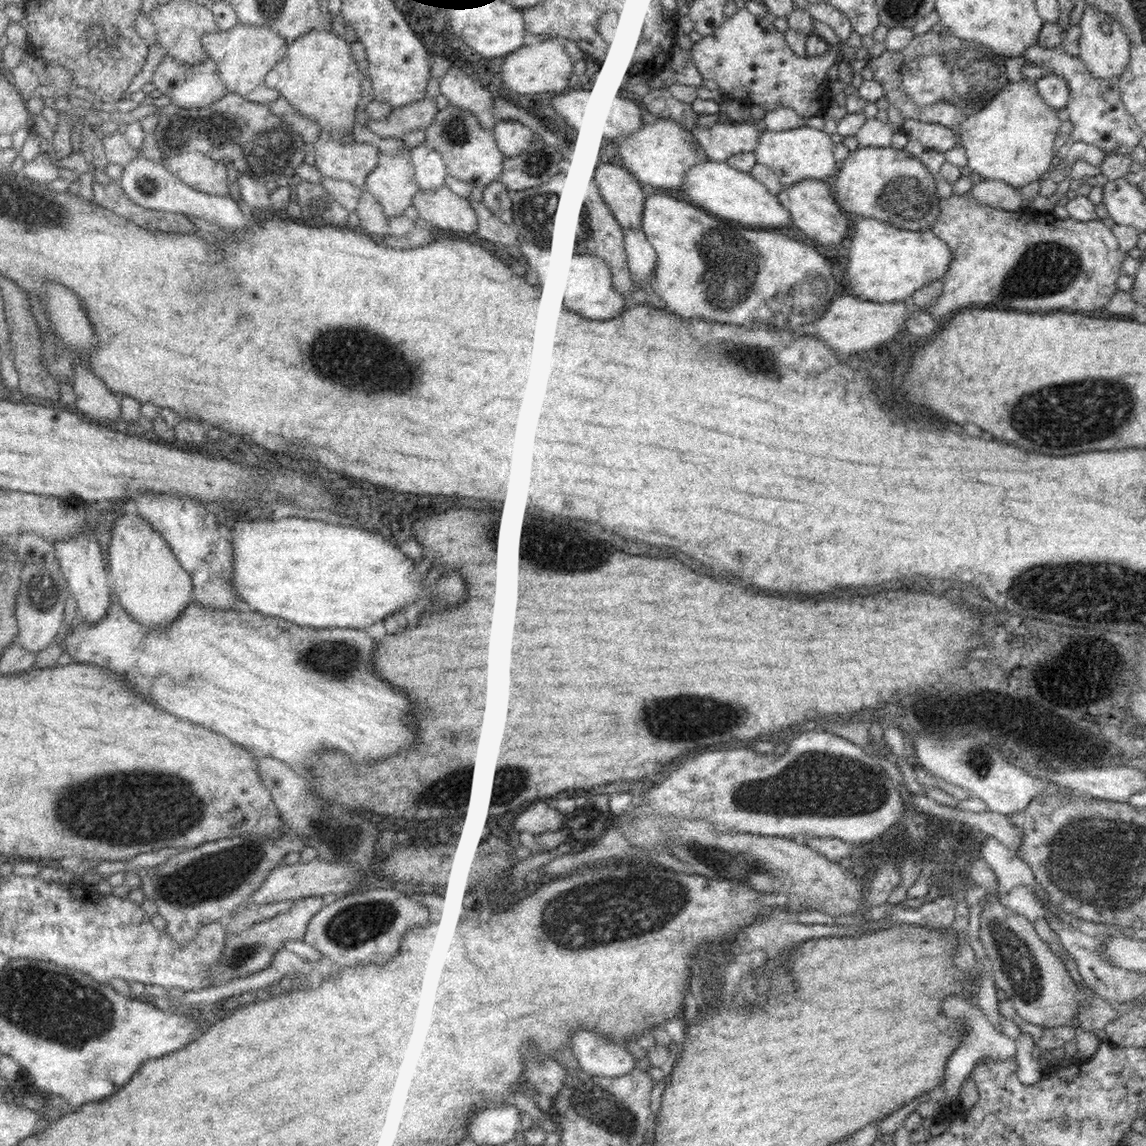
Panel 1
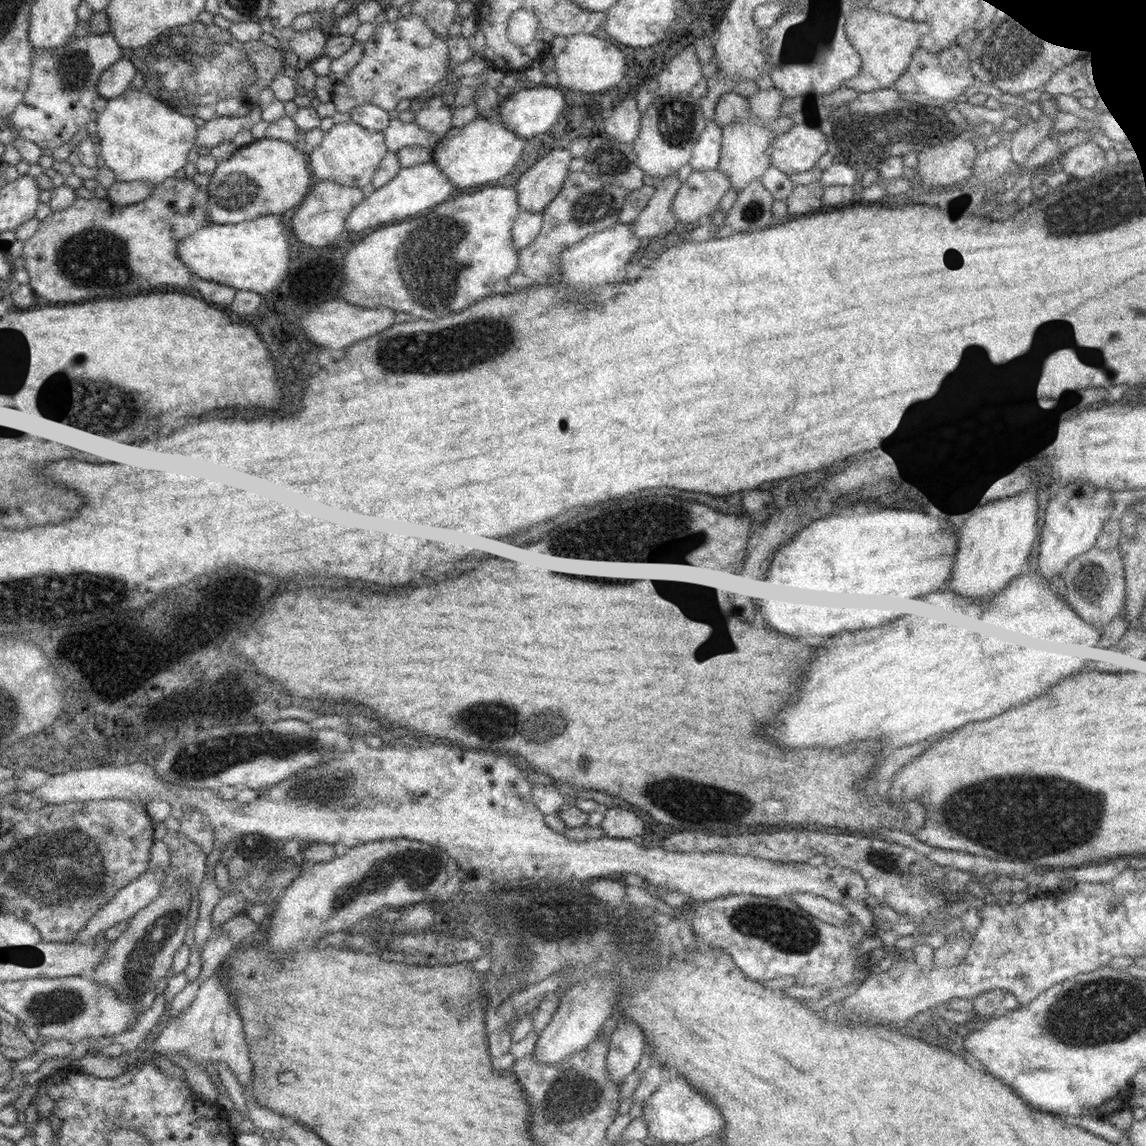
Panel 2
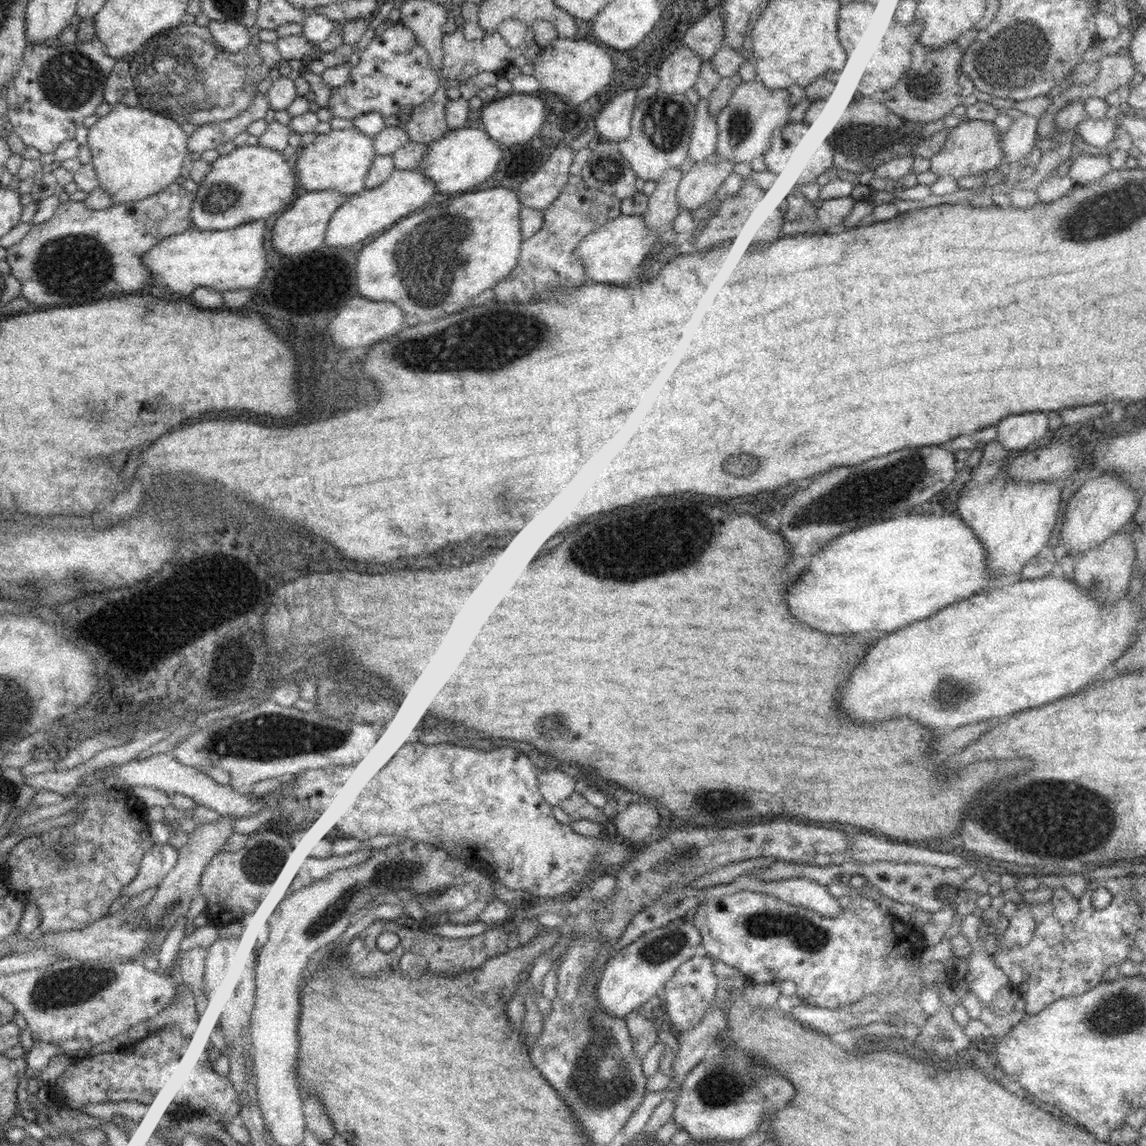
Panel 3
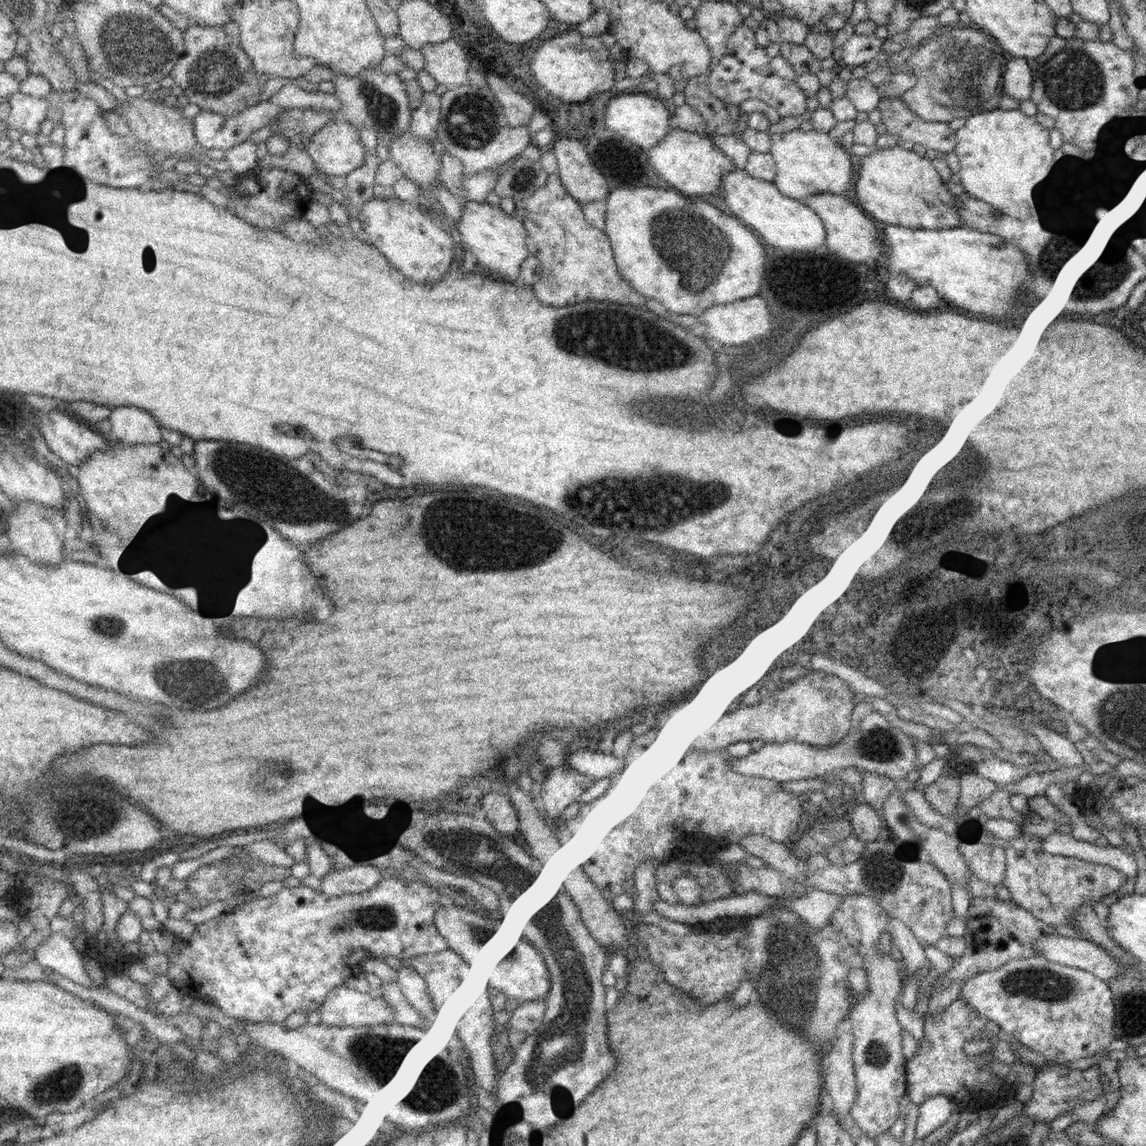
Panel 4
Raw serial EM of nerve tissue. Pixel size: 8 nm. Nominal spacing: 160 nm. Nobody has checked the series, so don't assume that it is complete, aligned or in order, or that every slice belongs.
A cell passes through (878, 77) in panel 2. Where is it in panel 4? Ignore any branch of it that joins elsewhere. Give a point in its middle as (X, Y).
(270, 27)

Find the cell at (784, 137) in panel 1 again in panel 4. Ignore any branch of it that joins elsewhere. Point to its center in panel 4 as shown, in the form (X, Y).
(807, 163)

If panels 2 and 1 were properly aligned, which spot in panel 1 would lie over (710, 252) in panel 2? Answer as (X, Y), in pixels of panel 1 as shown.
(427, 258)

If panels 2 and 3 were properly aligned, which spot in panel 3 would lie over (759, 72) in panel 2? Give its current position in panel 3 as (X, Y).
(750, 76)

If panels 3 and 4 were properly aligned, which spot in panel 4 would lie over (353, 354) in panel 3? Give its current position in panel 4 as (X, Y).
(775, 354)

